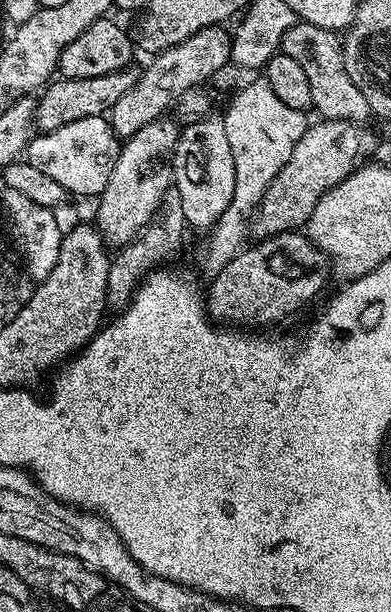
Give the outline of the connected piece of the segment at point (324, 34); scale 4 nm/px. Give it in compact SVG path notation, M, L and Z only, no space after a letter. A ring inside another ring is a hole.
M300 20L282 32L279 47L282 54L300 62L301 69L308 74L309 89L312 90L311 107L318 112L320 118L363 123L372 116L371 106L362 96L361 89L353 85L352 78L349 77L342 40L336 32Z

